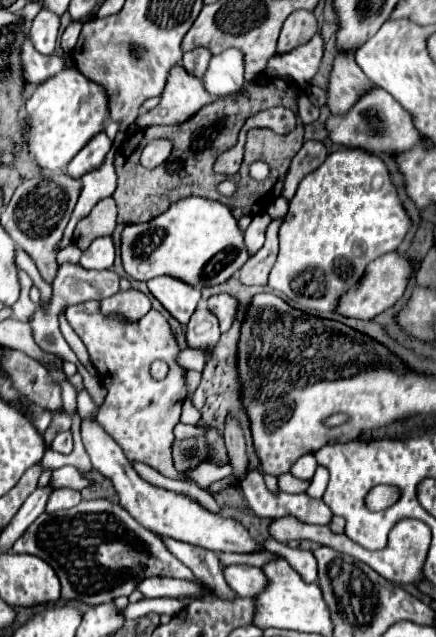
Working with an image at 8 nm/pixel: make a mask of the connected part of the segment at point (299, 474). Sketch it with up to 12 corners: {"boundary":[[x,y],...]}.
{"boundary":[[304,454],[290,472],[310,480],[316,470],[312,454]]}

